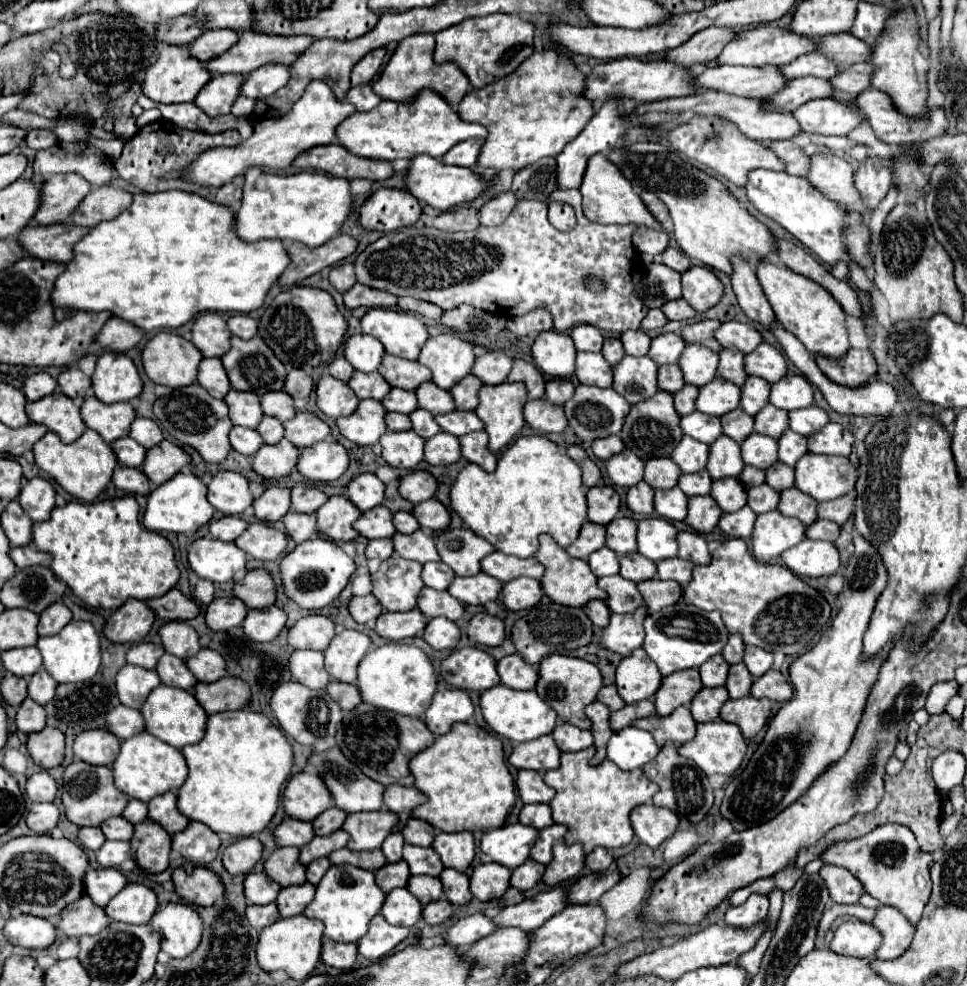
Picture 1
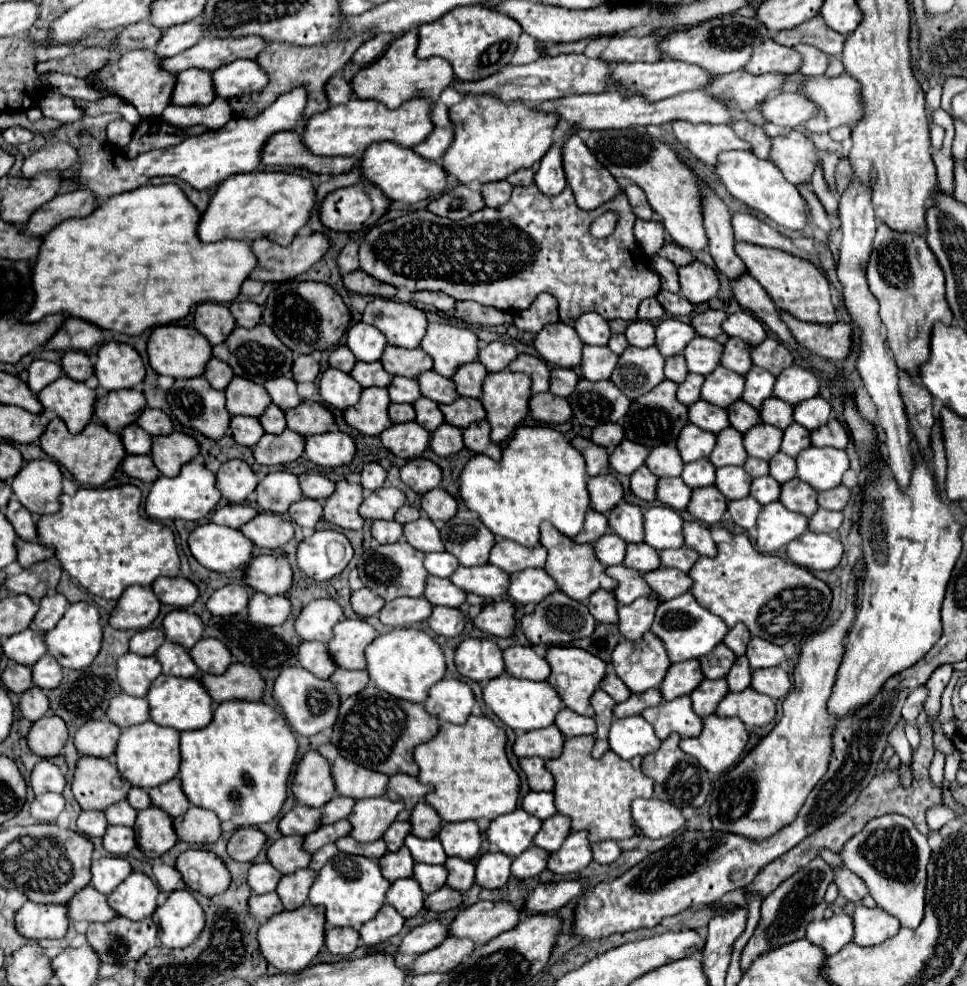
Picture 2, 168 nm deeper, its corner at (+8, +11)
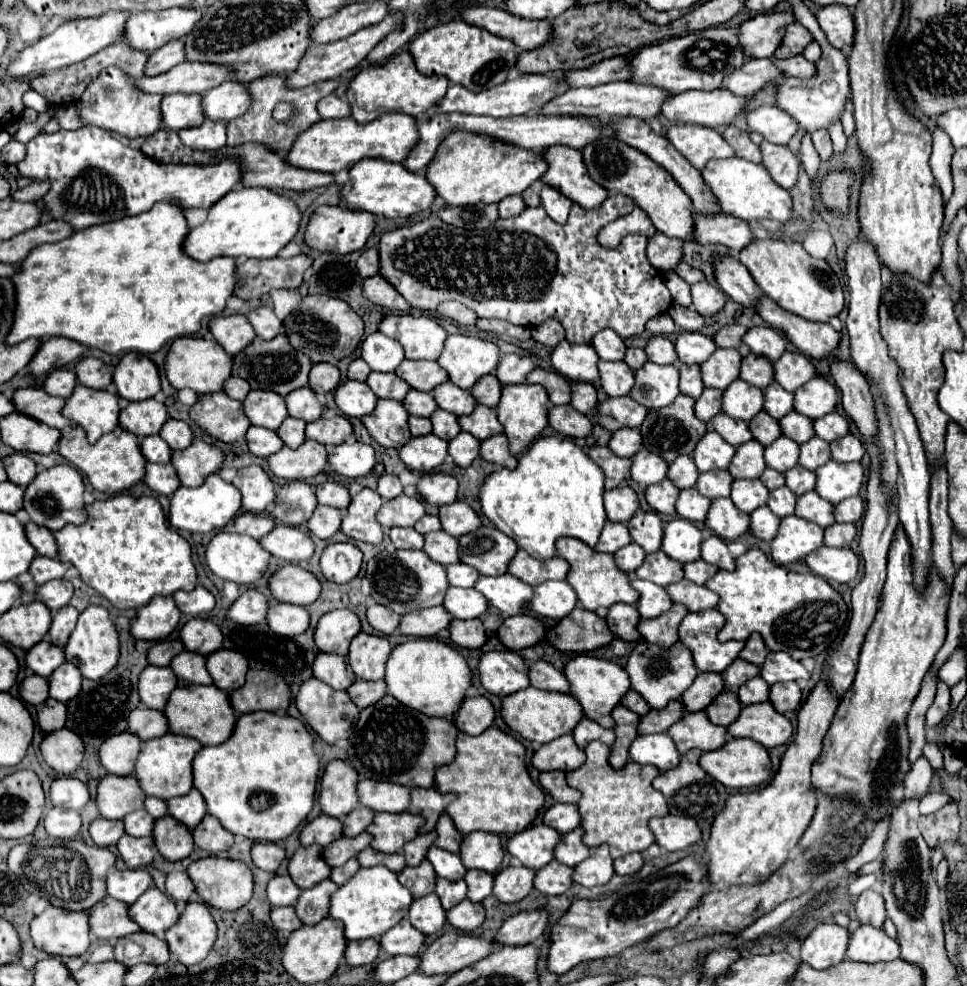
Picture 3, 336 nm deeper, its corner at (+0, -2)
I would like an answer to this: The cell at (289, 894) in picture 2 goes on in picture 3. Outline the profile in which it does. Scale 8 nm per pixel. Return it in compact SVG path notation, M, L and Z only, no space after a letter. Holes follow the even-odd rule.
M330 879L320 881L318 885L314 885L312 889L304 889L294 905L296 915L302 919L302 923L306 925L316 925L320 923L326 915L328 915L328 907L330 907L330 895L338 889L336 883L332 883Z

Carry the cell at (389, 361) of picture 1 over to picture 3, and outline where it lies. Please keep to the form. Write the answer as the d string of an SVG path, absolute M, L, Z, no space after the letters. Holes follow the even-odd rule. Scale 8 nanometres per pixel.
M404 359L398 365L396 375L400 375L412 389L418 391L432 391L436 385L448 381L448 373L431 360Z

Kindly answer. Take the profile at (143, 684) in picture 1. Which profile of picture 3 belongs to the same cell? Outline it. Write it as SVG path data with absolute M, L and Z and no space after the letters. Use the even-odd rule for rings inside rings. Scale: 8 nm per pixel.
M148 665L138 679L138 695L140 701L148 707L148 709L156 709L162 711L168 695L172 693L172 689L176 687L176 675L170 667L154 667Z

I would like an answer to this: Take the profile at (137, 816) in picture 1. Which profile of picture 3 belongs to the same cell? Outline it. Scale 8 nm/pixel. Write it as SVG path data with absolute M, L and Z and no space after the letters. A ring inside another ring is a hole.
M146 797L144 809L146 809L154 819L160 819L160 817L166 815L166 803L164 803L162 799L156 799L156 797Z

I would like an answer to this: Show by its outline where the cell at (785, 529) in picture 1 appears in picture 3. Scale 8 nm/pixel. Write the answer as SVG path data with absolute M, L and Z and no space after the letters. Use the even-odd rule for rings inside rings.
M788 515L780 521L780 529L772 539L772 559L778 565L788 565L792 561L804 559L808 553L822 547L824 529L816 523Z

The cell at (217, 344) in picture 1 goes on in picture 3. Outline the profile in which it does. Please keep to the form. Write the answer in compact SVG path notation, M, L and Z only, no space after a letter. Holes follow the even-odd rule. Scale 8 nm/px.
M218 315L210 319L210 333L222 345L228 355L240 353L246 345L252 343L254 329L244 315Z

